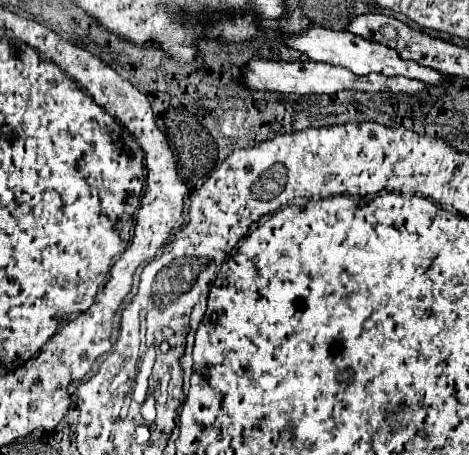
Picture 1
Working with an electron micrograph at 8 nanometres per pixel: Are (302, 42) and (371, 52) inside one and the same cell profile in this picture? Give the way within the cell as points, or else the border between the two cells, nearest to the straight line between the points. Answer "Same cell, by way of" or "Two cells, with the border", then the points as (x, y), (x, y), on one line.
Same cell, by way of (365, 52)

